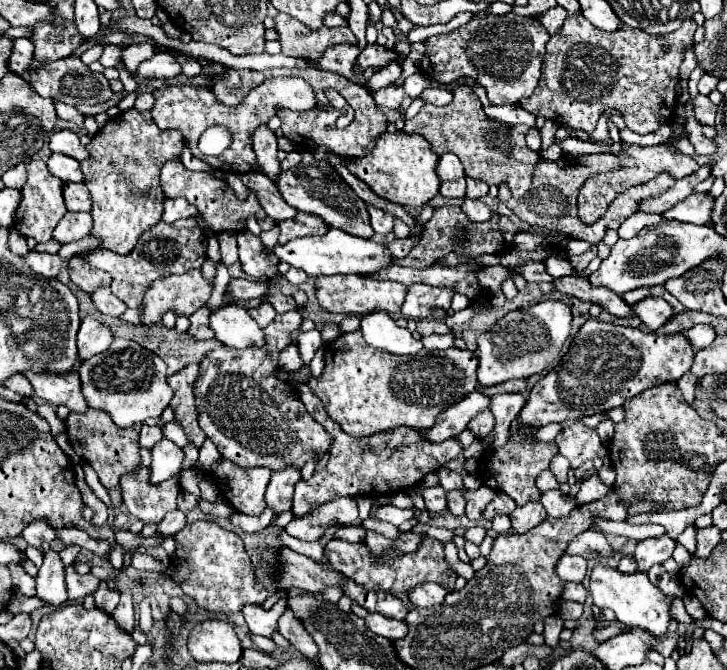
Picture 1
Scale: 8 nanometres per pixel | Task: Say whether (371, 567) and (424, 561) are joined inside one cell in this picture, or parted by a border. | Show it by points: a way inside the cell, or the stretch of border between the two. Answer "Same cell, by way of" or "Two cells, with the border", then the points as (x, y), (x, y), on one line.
Same cell, by way of (422, 563)

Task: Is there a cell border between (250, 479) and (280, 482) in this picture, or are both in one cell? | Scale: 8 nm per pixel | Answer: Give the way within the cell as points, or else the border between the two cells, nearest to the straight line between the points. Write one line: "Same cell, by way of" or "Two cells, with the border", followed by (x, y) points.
Two cells, with the border (267, 509), (265, 493), (266, 488), (270, 483), (272, 471)

